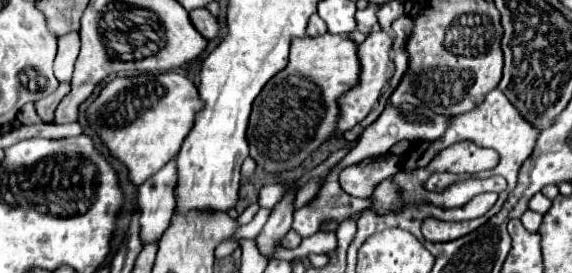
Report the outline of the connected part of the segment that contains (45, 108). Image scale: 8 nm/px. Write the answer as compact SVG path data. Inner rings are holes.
M61 83L59 89L57 89L53 95L49 95L49 97L45 97L45 99L41 99L41 101L35 103L35 107L37 107L37 115L39 115L45 123L53 123L55 107L59 105L59 101L61 101L67 93L69 93L69 83Z

